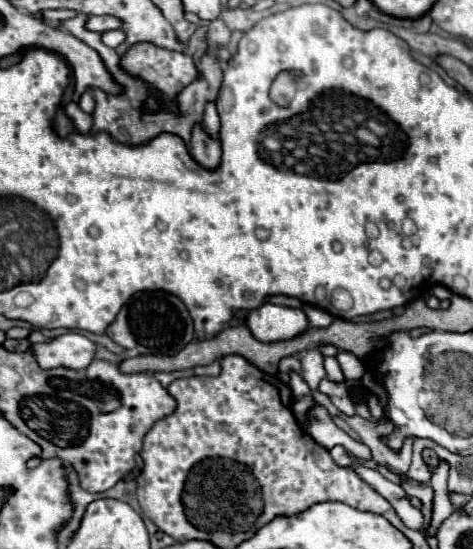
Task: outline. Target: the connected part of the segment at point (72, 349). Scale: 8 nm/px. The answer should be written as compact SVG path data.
M67 332L53 338L49 344L33 344L35 358L43 368L83 370L91 364L95 344L77 332Z

